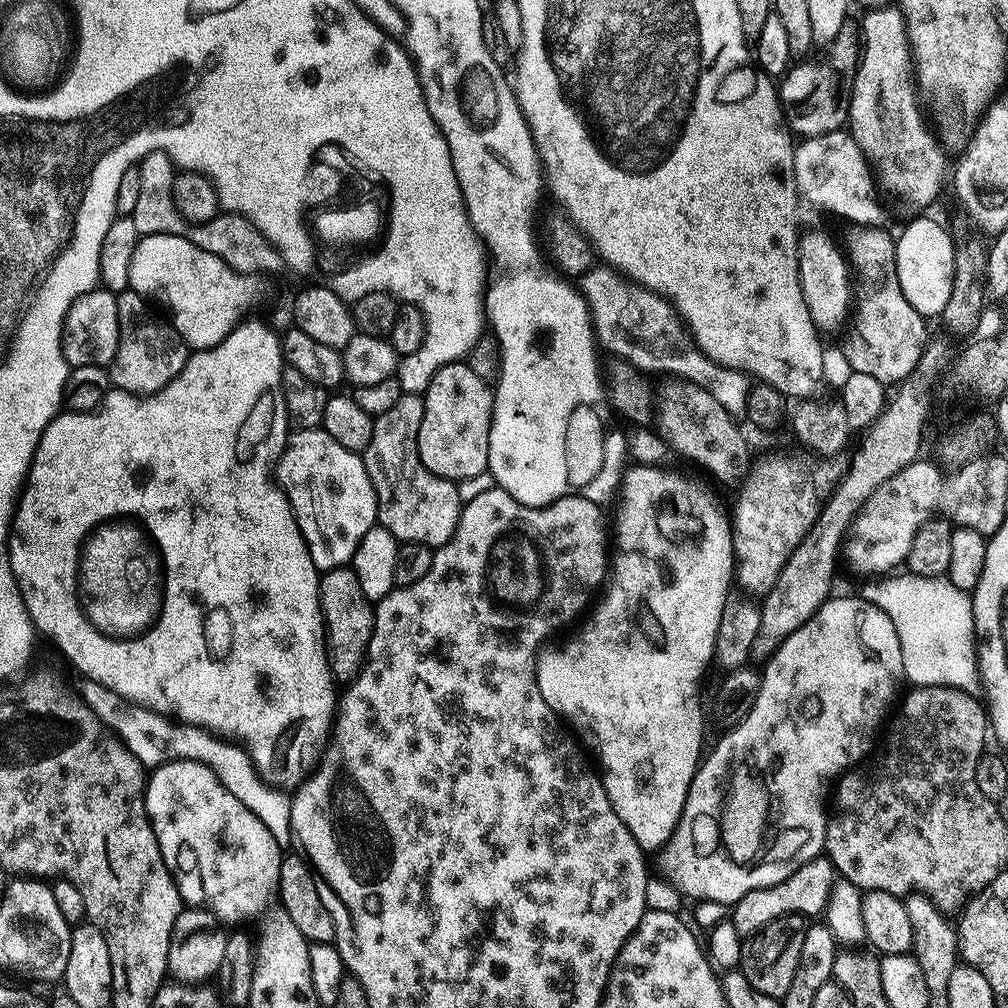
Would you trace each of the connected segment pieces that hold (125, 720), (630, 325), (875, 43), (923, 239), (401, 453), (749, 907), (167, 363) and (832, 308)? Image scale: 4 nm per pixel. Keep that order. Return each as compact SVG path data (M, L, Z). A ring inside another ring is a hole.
M85 685L85 695L88 696L97 712L107 720L109 724L115 724L121 728L122 733L130 744L136 748L145 769L159 768L170 760L197 760L206 766L210 766L216 772L216 776L228 789L242 802L242 806L250 809L259 820L274 834L274 842L278 842L281 850L293 847L294 837L292 834L292 823L290 822L291 799L283 791L271 784L265 784L260 773L252 764L243 747L232 742L224 741L214 735L209 729L199 727L195 724L177 722L167 715L157 713L155 716L136 708L127 708L123 700L116 699L113 692L104 692L106 686L96 688L93 685Z
M594 266L582 278L582 291L588 308L592 312L592 327L596 329L596 338L601 349L609 348L623 363L632 364L645 374L652 372L665 372L668 376L677 376L680 382L696 384L702 391L708 392L724 409L736 418L743 413L748 397L750 380L747 375L733 368L716 364L709 356L697 346L692 339L687 324L680 318L680 313L673 308L672 303L665 300L657 292L643 288L634 280L607 266Z
M896 6L874 8L863 14L864 24L859 25L862 37L860 65L852 83L846 124L854 142L858 142L874 165L883 185L885 182L893 194L901 196L906 203L924 208L939 198L944 184L946 188L950 160L948 164L946 149L930 127L922 107L912 45L908 42L908 23Z
M912 220L900 236L895 237L896 242L896 273L898 274L898 286L902 288L902 294L914 310L925 318L939 317L946 310L946 302L950 302L950 290L954 286L954 250L956 244L953 233L948 233L936 220Z
M401 395L390 410L372 422L372 441L362 453L366 474L374 486L376 518L397 542L424 544L433 550L451 540L458 526L462 501L460 489L451 480L430 474L416 453L416 435L422 422L424 401L419 395Z
M821 854L815 860L806 862L806 866L790 874L790 878L786 878L778 886L759 888L743 896L737 904L731 905L732 925L736 927L741 938L747 938L783 916L819 917L828 904L832 887L836 885L837 879L838 873L833 868L832 861L827 855Z
M131 290L119 293L118 322L120 337L118 350L110 365L110 380L121 392L141 398L161 392L186 366L190 349L184 339L167 323L151 312L149 301Z
M808 232L799 237L796 242L796 273L799 276L801 294L804 296L804 305L813 324L821 333L836 332L844 323L849 323L850 309L854 304L854 280L850 275L850 261L840 248L824 232Z

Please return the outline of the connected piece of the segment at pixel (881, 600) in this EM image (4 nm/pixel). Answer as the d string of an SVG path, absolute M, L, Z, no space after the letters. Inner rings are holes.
M912 578L909 581L908 588L900 584L897 588L890 589L888 593L880 592L876 584L868 584L858 592L859 599L878 606L888 615L890 622L894 622L898 646L902 646L904 680L910 682L909 685L922 688L954 688L961 694L979 693L982 685L978 671L978 641L969 593L958 591L946 578L934 580Z

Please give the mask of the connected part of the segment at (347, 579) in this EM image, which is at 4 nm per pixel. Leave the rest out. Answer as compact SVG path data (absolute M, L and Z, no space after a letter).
M345 566L342 568L329 568L327 571L321 575L320 578L320 591L322 593L322 628L323 631L326 633L326 644L328 640L329 648L328 652L332 655L330 657L331 663L334 665L334 676L337 681L344 680L343 682L348 682L355 677L356 673L360 671L365 659L366 653L368 651L368 643L370 642L370 638L372 637L372 622L374 619L374 604L373 601L367 600L364 595L362 594L362 586L358 586L358 578L355 574L353 574L351 567Z

